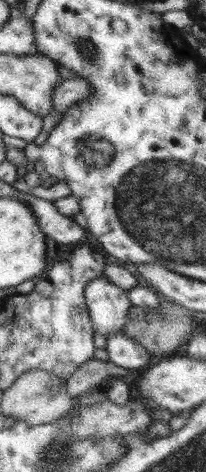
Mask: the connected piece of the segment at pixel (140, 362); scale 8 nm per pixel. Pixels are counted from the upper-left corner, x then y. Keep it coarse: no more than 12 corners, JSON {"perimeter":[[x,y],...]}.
{"perimeter":[[122,332],[107,337],[110,362],[143,371],[155,356]]}

